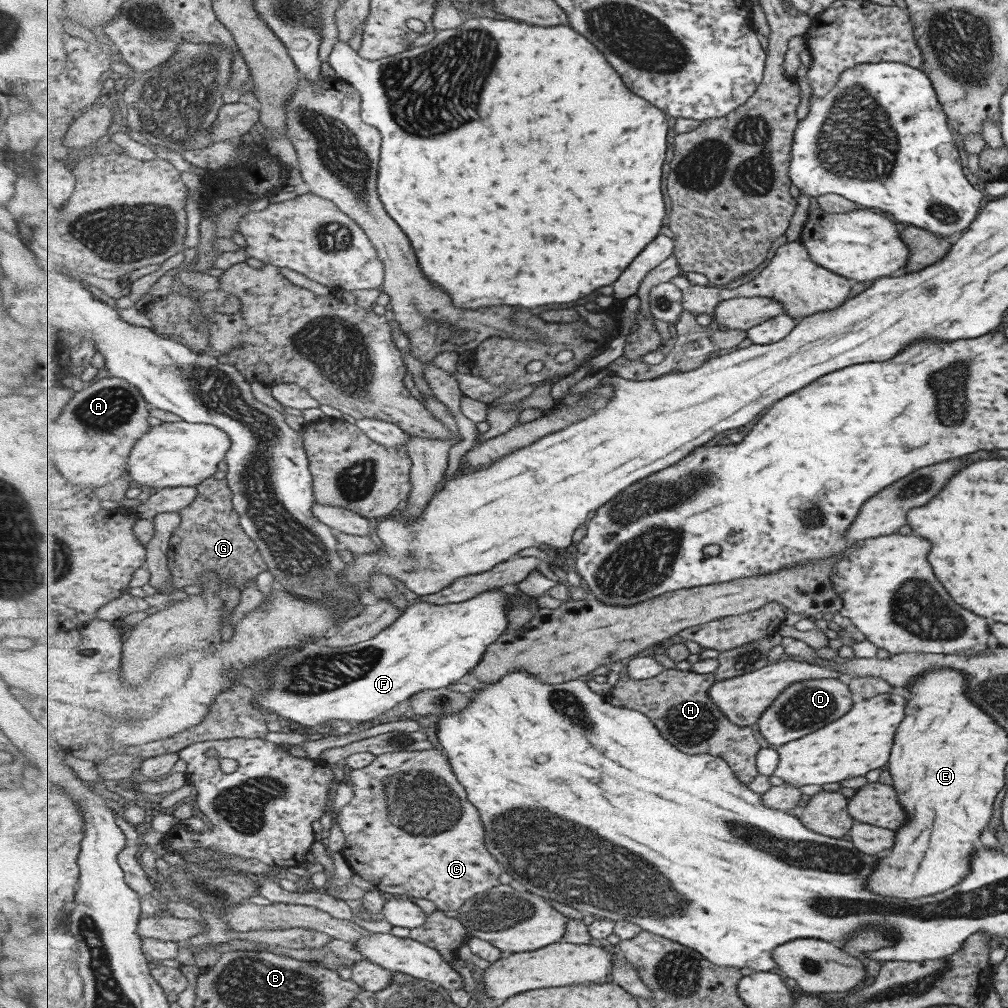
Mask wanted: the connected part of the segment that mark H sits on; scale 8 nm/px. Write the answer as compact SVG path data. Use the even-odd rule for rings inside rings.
M623 668L619 680L607 695L609 703L617 707L637 709L652 717L653 724L660 728L661 735L683 752L697 755L709 754L723 758L734 768L738 780L750 783L759 776L757 756L761 744L755 738L755 730L729 720L725 712L713 702L709 691L717 682L715 673L698 674L693 671L665 669L652 679L637 680L629 677Z

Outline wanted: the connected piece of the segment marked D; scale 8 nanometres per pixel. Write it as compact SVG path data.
M839 678L807 679L789 685L780 698L765 711L758 722L760 734L774 748L781 748L793 740L803 738L811 732L835 722L851 706L851 692Z

